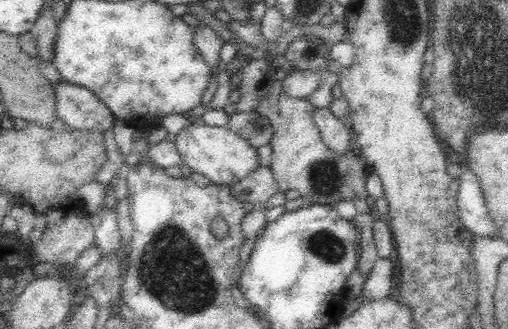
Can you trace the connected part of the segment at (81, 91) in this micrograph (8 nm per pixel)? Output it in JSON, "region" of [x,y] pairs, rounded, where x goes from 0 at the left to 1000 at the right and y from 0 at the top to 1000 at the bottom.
{"region":[[[118,249],[108,267],[110,347],[142,392],[205,410],[226,371],[222,343],[173,267]]]}

